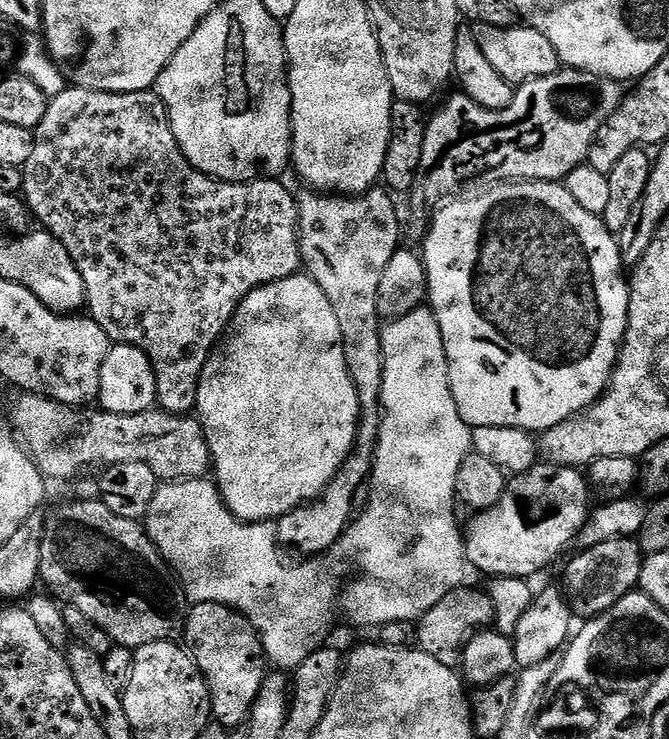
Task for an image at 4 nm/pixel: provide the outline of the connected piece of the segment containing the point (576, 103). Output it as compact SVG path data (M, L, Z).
M561 67L560 71L537 80L525 80L515 89L510 106L502 110L488 110L478 106L469 96L452 96L428 120L426 138L422 142L420 175L416 177L415 196L412 208L424 212L431 204L447 201L448 186L460 188L480 172L480 163L488 152L488 168L496 178L513 180L551 180L564 182L574 169L588 158L590 146L596 140L598 130L618 110L626 95L621 81L611 80L586 70Z

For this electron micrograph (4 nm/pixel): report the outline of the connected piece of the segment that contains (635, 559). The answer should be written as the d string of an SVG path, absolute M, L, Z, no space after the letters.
M635 539L602 542L602 546L586 548L577 553L564 572L563 587L572 608L579 615L581 612L584 618L610 610L610 606L614 606L627 592L639 585L642 553Z

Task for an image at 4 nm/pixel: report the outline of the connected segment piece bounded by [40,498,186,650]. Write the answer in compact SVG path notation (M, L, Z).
M98 498L92 500L72 500L69 504L60 504L47 517L43 517L44 537L40 543L40 580L45 584L47 591L51 593L57 601L63 602L67 607L77 608L82 610L82 614L86 614L86 618L90 618L90 622L94 622L98 626L102 626L102 630L106 630L106 634L112 640L113 645L137 649L146 646L150 642L158 642L159 640L173 639L183 629L186 619L185 609L180 609L180 604L176 601L176 596L172 593L172 588L164 580L159 580L154 573L148 568L143 568L140 564L135 564L128 555L131 554L132 548L128 544L123 544L122 541L131 534L133 525L126 518L118 518L114 514L114 510L110 510L110 506L103 504Z

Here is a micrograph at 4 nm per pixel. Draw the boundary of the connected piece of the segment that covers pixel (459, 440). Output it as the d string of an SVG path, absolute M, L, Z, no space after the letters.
M431 307L419 308L406 314L406 318L385 323L380 337L384 351L382 421L376 458L372 462L372 496L331 552L287 568L280 557L282 545L276 539L275 523L237 518L221 498L219 488L208 478L161 483L154 502L150 502L146 517L148 536L161 558L180 575L189 601L224 604L241 612L255 626L267 663L271 667L273 664L276 670L295 670L314 650L329 643L328 631L336 620L339 604L342 611L348 612L350 623L364 628L419 621L435 604L442 602L446 594L465 583L464 534L462 524L456 521L456 496L471 510L483 510L497 504L506 487L504 469L473 451L472 428L458 414L448 377L442 330Z

